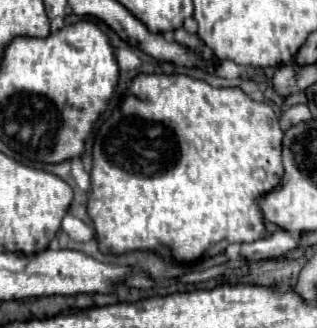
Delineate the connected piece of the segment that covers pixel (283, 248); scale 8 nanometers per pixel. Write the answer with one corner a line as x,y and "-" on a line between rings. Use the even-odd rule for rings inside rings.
276,231
258,241
242,243
240,255
246,259
246,263
254,263
254,261
262,261
262,259
280,257
280,255
296,249
296,245
298,245
298,235
292,235
288,231

